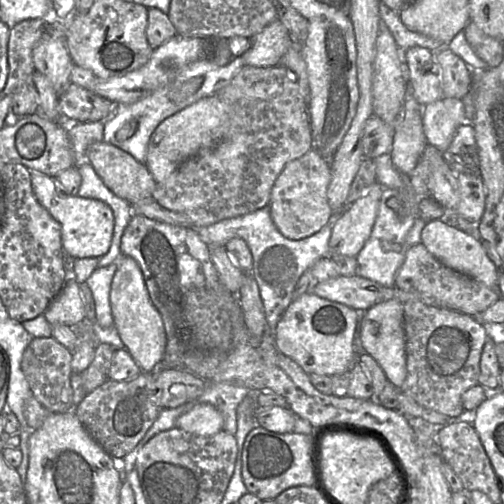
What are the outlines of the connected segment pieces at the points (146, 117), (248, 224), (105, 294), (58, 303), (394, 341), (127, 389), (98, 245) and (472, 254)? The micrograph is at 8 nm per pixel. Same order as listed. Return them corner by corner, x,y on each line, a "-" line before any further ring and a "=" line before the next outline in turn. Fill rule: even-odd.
208,57
198,59
184,68
172,82
147,93
138,101
132,104
115,104
114,113
103,122
103,141
129,153
145,165
149,140
161,122
200,99
214,95
245,66
242,57
232,57
224,66
214,65
-
124,128
132,134
120,140
117,134
=
269,204
253,213
221,220
208,227
196,229
204,236
210,247
225,247
226,243
233,238
241,238
247,243
253,258
251,275
258,284
265,317
275,340
277,323
285,309
294,300
293,291
298,280
319,259
330,256
329,239
333,222
341,213
332,215
332,219
321,230
300,240
288,239
279,232
271,218
=
119,258
108,266
97,268
86,281
95,303
96,321
104,328
114,326
110,304
110,290
118,265
=
69,279
66,282
64,288
44,312
44,316
51,326
63,324
75,327
86,320
80,284
75,279
=
397,299
377,303
364,311
358,311
360,323
360,339
365,352
381,367
387,380
397,389
406,378
405,331
403,304
=
90,364
81,373
87,396
74,408
74,413
101,447
113,458
129,454
145,436
158,417
160,394
154,376
159,371
142,372
136,379
115,381
=
34,169
29,172
37,200
61,226
61,240
65,254
73,259
91,257
99,259
106,255
114,234
115,221
112,209
100,200
59,192
53,176
=
436,219
428,222
421,235
421,243
442,264
463,273
487,287
497,288
496,268
481,243
465,232

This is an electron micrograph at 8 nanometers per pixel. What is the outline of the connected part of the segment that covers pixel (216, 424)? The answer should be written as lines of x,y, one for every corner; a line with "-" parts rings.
199,403
176,420
176,428
198,436
212,436
223,430
222,414
209,403

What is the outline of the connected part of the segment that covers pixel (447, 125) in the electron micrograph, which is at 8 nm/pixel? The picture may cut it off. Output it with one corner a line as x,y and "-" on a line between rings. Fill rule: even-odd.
441,99
423,107
423,128
428,144
441,152
449,147
457,128
465,122
463,101

